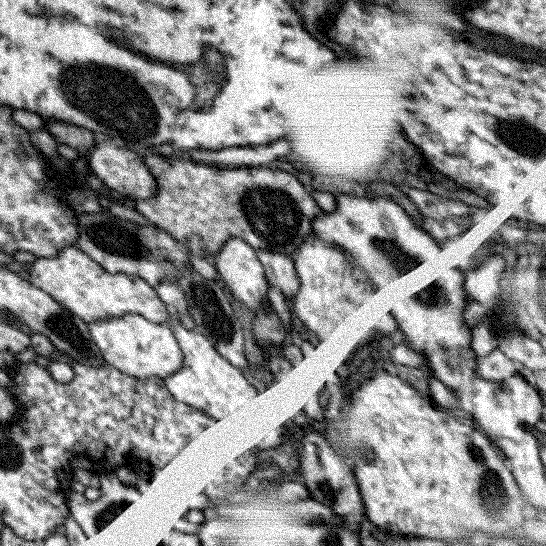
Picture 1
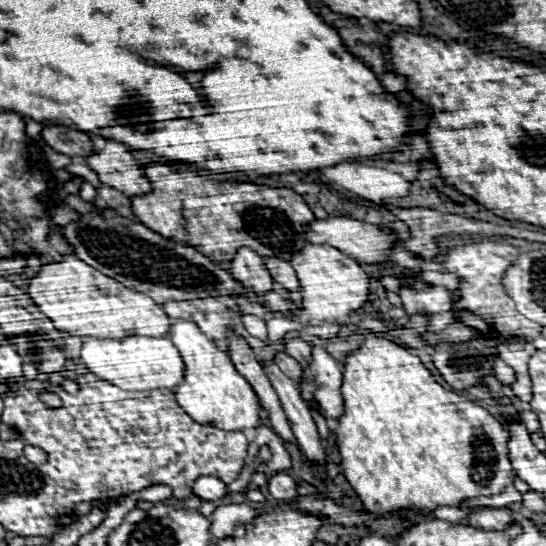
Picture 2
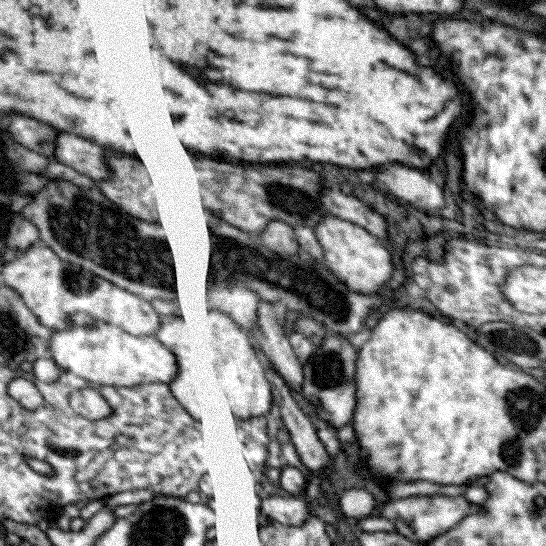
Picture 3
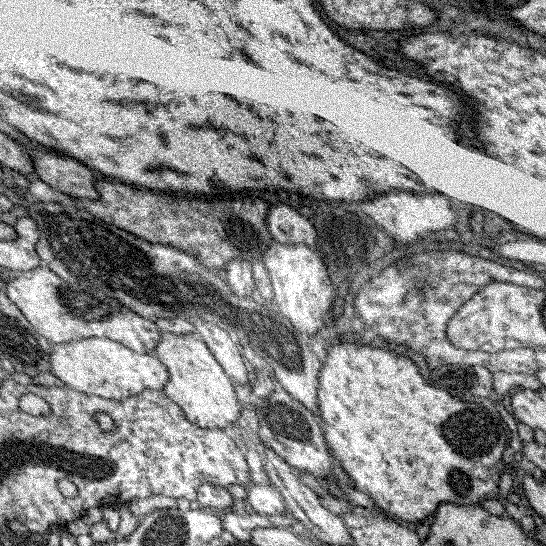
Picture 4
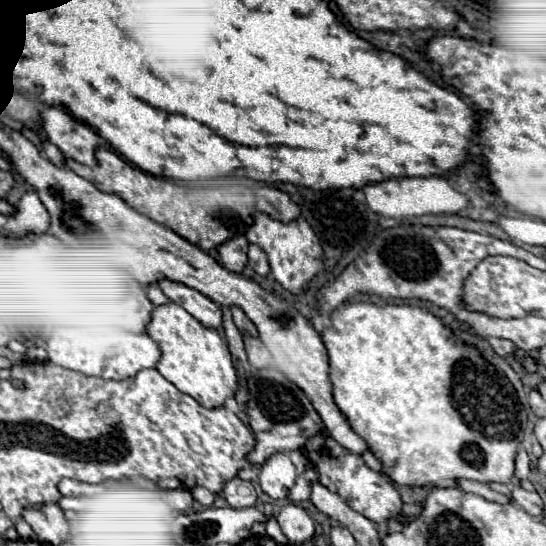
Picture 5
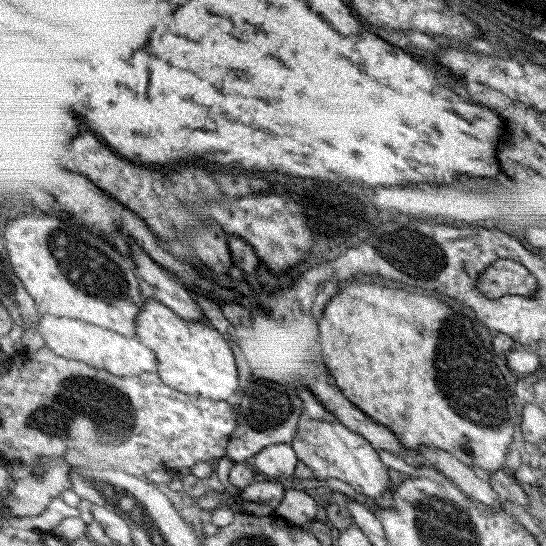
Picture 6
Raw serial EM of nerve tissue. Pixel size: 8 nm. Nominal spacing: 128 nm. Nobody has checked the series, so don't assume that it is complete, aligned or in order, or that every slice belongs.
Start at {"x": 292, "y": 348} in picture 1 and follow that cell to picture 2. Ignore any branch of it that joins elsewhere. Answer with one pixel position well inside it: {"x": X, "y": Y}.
{"x": 299, "y": 350}

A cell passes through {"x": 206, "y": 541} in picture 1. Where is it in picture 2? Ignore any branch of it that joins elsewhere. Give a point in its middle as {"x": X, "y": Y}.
{"x": 227, "y": 517}

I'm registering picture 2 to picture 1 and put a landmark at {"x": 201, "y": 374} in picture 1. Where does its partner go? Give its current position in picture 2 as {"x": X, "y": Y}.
{"x": 214, "y": 386}

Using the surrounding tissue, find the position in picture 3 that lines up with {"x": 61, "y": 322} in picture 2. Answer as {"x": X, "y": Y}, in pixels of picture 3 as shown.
{"x": 39, "y": 318}

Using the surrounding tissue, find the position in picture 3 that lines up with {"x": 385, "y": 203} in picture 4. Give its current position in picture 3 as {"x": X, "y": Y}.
{"x": 407, "y": 185}

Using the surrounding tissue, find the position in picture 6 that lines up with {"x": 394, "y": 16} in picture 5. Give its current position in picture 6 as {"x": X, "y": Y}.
{"x": 394, "y": 14}

